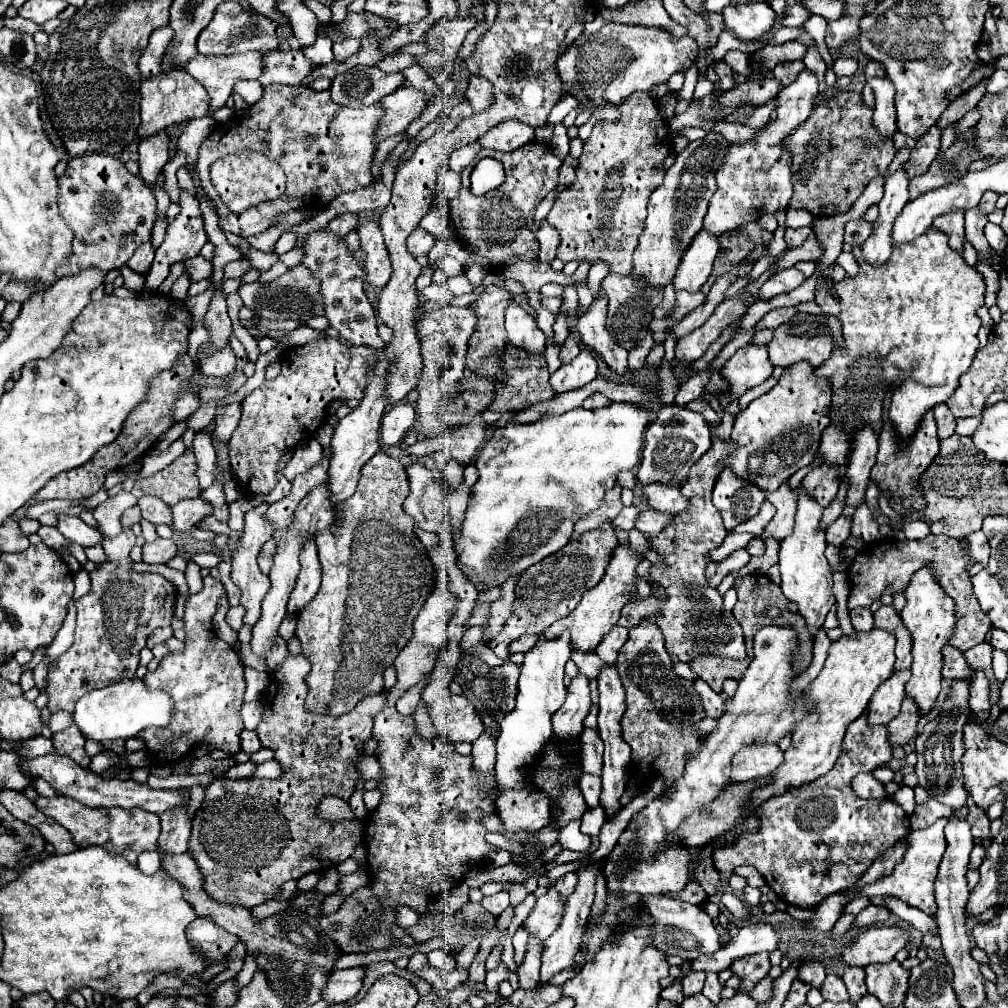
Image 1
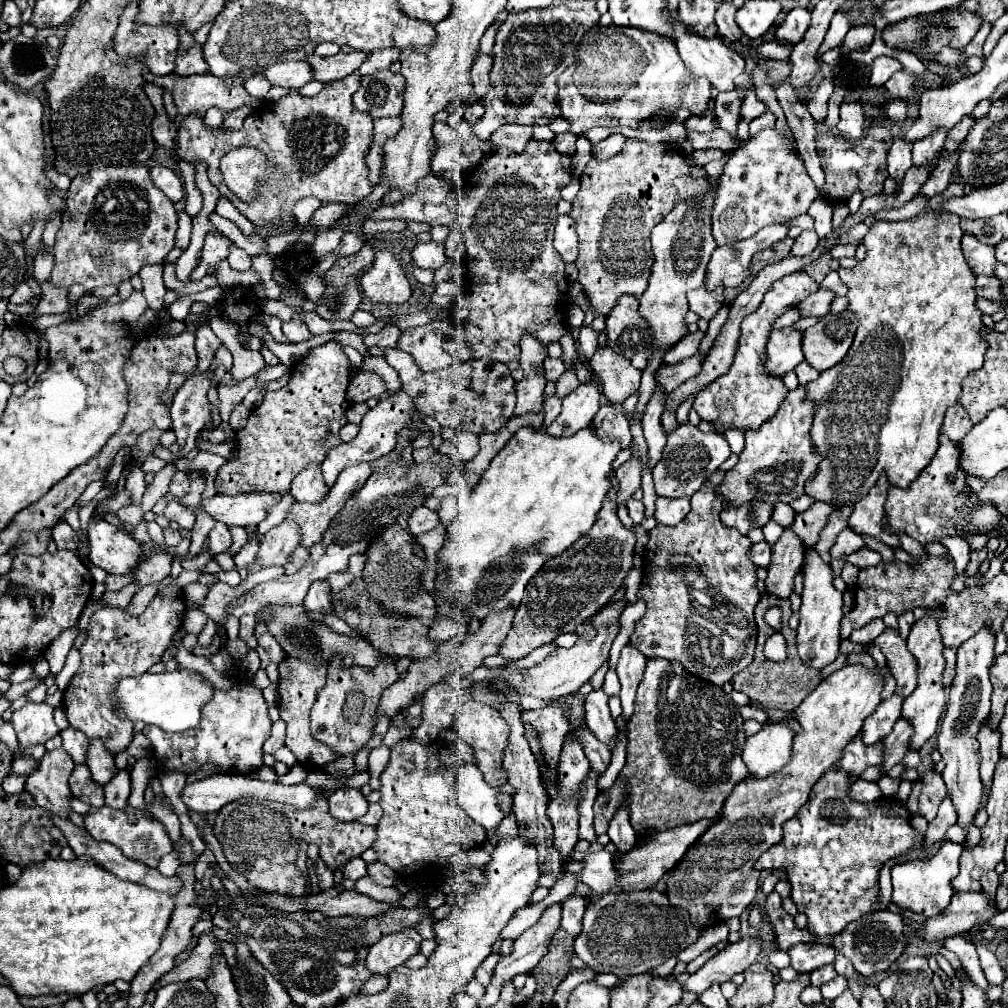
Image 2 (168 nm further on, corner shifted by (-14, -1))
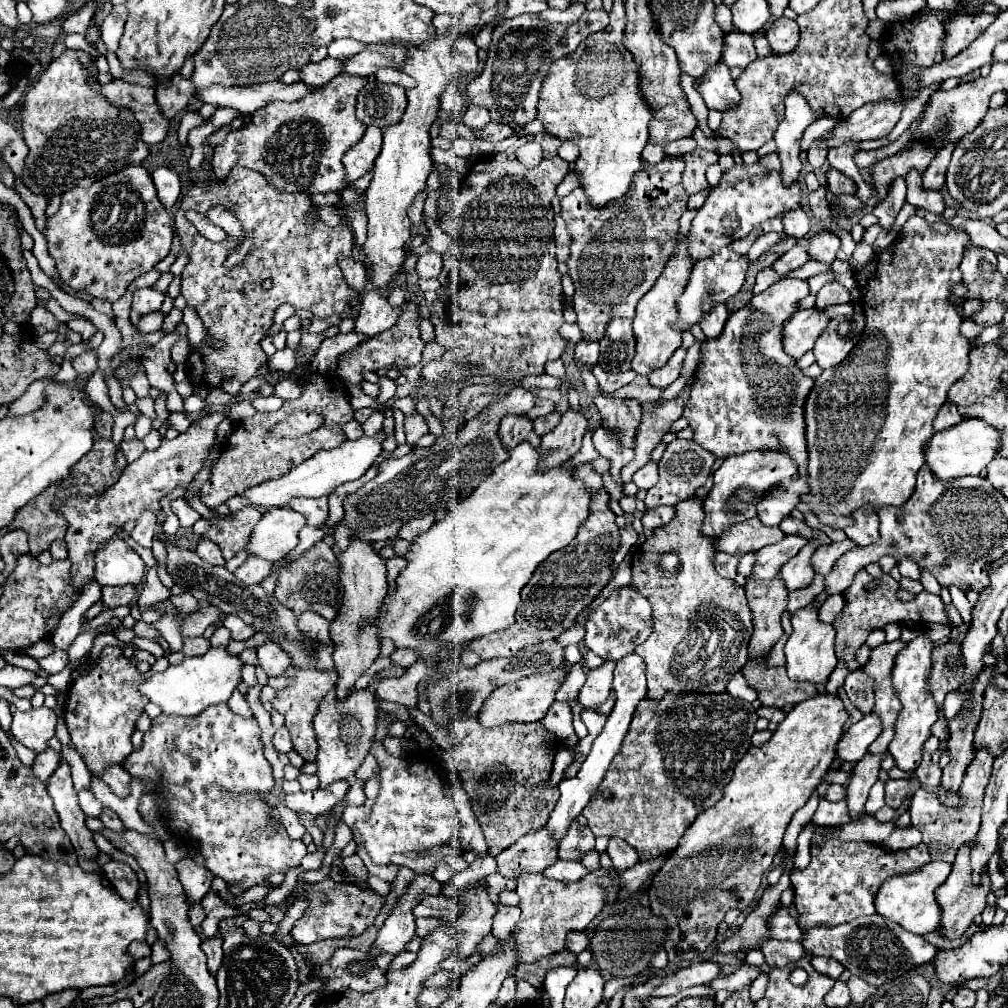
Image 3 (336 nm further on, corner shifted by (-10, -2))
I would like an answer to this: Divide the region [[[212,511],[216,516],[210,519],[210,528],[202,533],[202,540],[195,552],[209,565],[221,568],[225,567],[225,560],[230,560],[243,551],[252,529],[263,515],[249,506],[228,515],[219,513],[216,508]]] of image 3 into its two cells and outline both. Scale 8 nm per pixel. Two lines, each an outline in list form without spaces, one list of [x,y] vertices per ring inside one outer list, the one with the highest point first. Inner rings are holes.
[[[249,506],[228,513],[228,515],[219,513],[216,508],[212,511],[216,516],[214,519],[210,519],[210,528],[206,533],[202,533],[201,538],[216,544],[217,548],[220,548],[224,560],[230,560],[243,551],[252,529],[263,515]]]
[[[201,540],[195,552],[197,556],[207,561],[209,565],[213,565],[214,568],[225,567],[225,560],[222,557],[220,548],[217,548],[216,544],[213,544],[212,541]]]

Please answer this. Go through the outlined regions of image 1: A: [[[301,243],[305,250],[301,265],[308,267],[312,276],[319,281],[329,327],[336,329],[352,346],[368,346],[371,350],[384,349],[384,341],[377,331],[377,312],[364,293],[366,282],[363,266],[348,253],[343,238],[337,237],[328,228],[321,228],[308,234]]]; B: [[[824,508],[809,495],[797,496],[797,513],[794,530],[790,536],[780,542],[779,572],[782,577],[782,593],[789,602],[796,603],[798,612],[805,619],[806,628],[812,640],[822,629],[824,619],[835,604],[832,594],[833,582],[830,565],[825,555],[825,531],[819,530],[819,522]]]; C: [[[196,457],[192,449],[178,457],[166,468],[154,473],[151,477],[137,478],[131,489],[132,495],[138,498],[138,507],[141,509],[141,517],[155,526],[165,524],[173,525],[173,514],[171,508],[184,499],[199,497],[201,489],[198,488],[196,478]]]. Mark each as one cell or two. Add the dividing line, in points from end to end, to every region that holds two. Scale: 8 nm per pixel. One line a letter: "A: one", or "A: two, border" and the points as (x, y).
A: one
B: one
C: two, border (138, 498), (145, 494), (150, 494), (160, 498), (171, 507)

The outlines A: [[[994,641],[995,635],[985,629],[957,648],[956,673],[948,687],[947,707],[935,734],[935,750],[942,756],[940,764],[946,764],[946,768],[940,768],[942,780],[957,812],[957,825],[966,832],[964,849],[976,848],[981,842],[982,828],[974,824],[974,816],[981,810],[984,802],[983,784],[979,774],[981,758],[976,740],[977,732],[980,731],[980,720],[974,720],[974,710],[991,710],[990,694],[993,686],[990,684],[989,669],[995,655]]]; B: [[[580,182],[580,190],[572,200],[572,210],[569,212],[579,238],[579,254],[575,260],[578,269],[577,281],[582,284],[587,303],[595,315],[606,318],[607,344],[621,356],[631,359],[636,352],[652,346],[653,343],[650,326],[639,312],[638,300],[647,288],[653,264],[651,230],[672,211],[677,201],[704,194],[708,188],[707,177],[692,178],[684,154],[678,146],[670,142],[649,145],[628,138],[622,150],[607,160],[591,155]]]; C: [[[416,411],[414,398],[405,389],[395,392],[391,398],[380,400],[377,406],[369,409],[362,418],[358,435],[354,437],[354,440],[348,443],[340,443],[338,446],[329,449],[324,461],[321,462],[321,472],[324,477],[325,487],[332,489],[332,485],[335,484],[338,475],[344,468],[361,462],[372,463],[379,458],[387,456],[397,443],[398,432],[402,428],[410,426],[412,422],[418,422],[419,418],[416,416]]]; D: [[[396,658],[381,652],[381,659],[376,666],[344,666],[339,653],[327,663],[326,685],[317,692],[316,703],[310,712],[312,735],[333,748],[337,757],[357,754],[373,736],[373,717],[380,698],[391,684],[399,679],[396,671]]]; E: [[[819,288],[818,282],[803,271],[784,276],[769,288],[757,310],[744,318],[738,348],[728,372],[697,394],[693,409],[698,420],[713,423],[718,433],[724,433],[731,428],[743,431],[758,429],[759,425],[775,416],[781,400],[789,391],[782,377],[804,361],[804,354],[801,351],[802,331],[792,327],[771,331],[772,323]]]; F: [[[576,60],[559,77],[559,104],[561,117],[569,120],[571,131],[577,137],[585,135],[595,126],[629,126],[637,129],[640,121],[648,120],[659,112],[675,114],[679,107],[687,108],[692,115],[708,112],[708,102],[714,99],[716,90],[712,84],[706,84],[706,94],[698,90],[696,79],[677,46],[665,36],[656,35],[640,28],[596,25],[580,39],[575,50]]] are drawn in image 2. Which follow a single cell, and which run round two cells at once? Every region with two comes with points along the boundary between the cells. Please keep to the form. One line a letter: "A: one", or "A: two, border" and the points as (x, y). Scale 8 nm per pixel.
A: one
B: two, border (637, 297), (632, 294), (620, 295), (607, 316)
C: one
D: one
E: two, border (771, 331), (764, 344), (763, 368), (771, 376), (778, 376), (781, 379)
F: one

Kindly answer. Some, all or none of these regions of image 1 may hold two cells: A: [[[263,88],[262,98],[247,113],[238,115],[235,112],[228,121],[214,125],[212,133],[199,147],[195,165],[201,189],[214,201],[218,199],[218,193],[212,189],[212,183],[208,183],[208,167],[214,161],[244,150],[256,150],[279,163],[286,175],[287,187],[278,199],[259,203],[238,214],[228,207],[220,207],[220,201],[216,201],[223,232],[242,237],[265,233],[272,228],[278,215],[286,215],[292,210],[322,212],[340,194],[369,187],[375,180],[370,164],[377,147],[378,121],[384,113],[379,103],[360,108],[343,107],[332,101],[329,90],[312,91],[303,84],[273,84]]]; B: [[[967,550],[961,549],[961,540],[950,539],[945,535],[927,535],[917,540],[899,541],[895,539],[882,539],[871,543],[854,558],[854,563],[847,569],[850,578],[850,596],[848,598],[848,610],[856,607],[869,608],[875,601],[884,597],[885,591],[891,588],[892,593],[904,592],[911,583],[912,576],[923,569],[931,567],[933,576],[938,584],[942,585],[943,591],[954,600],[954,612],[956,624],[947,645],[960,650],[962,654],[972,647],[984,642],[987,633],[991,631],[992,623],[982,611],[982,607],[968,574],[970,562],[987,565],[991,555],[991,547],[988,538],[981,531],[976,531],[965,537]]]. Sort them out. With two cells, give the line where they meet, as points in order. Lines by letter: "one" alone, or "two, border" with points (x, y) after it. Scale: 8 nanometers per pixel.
A: one
B: one

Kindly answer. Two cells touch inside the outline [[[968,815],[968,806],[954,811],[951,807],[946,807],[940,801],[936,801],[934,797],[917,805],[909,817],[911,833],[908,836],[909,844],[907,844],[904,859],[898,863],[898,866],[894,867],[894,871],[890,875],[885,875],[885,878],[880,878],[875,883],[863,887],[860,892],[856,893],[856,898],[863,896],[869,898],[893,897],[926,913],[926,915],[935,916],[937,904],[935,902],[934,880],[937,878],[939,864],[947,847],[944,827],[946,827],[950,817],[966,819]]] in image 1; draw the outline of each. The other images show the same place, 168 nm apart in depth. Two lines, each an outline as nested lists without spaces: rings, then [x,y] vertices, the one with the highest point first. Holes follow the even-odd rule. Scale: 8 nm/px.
[[[930,798],[923,804],[917,805],[916,809],[910,815],[910,826],[911,831],[918,831],[921,829],[927,829],[927,827],[932,826],[938,819],[950,817],[956,817],[957,819],[966,819],[969,815],[968,806],[954,811],[951,807],[946,807],[942,805],[940,801]]]
[[[941,818],[927,829],[911,831],[908,836],[909,844],[907,844],[904,859],[898,863],[898,866],[894,867],[894,871],[890,875],[885,875],[885,878],[880,878],[875,883],[863,887],[860,892],[856,893],[856,898],[863,896],[869,898],[893,897],[926,913],[926,915],[935,916],[937,904],[935,902],[934,880],[937,878],[939,864],[944,852],[946,852],[947,842],[944,827],[947,823],[947,818]]]

